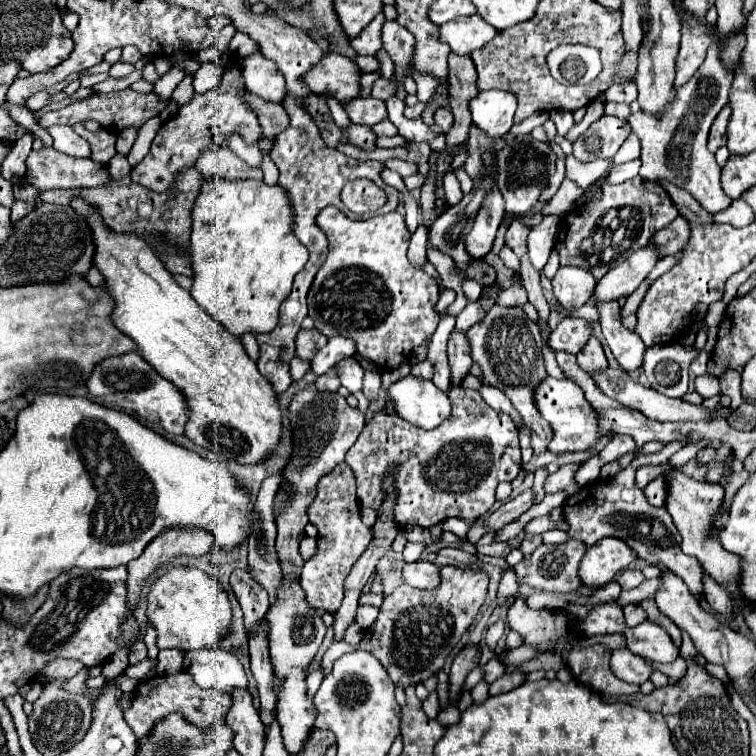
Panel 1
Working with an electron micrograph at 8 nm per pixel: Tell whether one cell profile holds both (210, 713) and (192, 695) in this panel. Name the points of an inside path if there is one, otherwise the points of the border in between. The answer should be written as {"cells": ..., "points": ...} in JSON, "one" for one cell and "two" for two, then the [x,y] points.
{"cells":"one","points":[[208,697]]}

